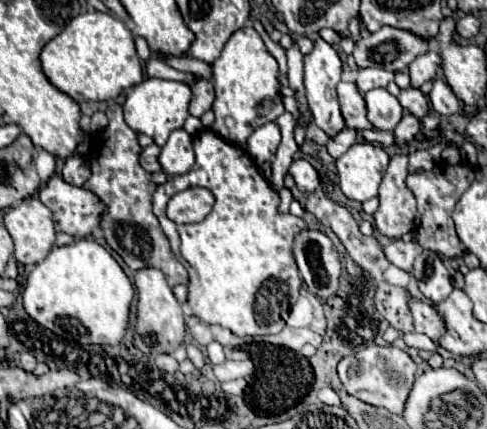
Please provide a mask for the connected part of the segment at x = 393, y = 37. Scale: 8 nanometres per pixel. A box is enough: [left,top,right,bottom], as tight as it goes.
[353,26,429,70]

